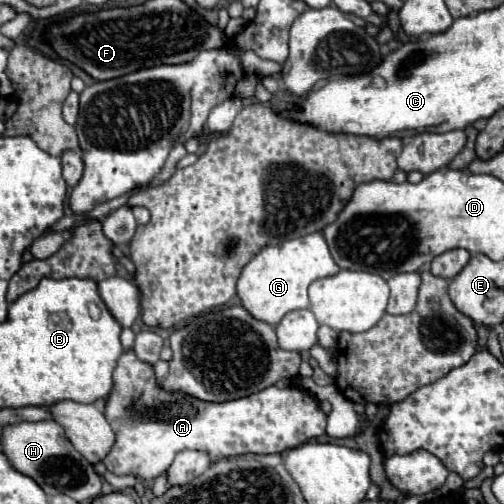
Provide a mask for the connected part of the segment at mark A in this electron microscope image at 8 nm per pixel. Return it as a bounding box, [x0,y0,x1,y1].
[103,351,327,479]

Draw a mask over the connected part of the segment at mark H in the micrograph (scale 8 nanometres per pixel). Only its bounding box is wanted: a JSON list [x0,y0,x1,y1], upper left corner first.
[1,419,101,503]

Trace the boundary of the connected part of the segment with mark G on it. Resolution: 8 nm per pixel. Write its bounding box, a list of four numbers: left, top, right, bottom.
[237,231,339,325]

